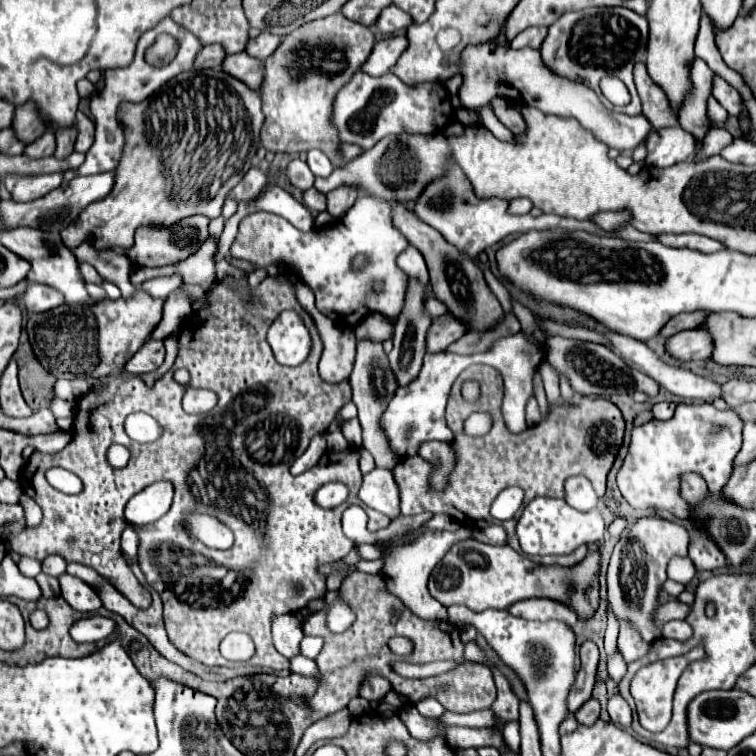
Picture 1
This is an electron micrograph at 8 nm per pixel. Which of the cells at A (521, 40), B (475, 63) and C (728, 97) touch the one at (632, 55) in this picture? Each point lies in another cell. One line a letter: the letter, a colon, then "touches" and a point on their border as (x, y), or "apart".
A: touches (543, 38)
B: touches (573, 80)
C: apart

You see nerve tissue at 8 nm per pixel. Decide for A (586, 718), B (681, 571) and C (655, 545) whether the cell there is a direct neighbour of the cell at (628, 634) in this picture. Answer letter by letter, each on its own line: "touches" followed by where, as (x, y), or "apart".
A: apart
B: apart
C: touches (636, 630)

